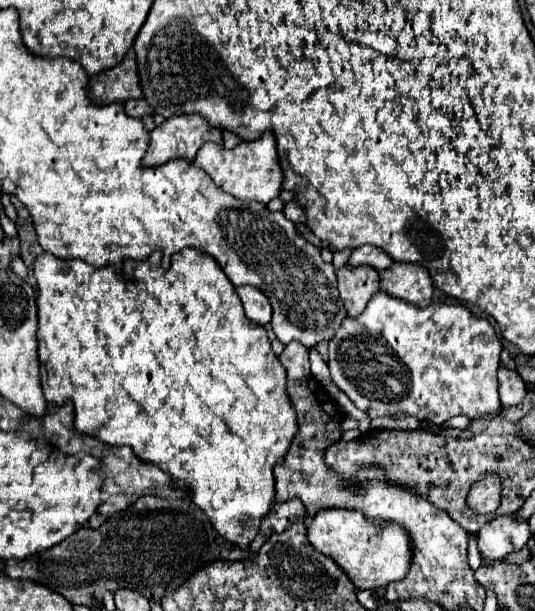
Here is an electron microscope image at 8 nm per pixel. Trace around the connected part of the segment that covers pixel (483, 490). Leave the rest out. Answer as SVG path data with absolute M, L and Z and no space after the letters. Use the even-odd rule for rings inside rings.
M487 475L483 481L479 481L479 485L475 485L475 489L471 489L471 493L467 497L471 509L475 509L477 513L491 513L499 507L497 481L499 481L499 477Z

